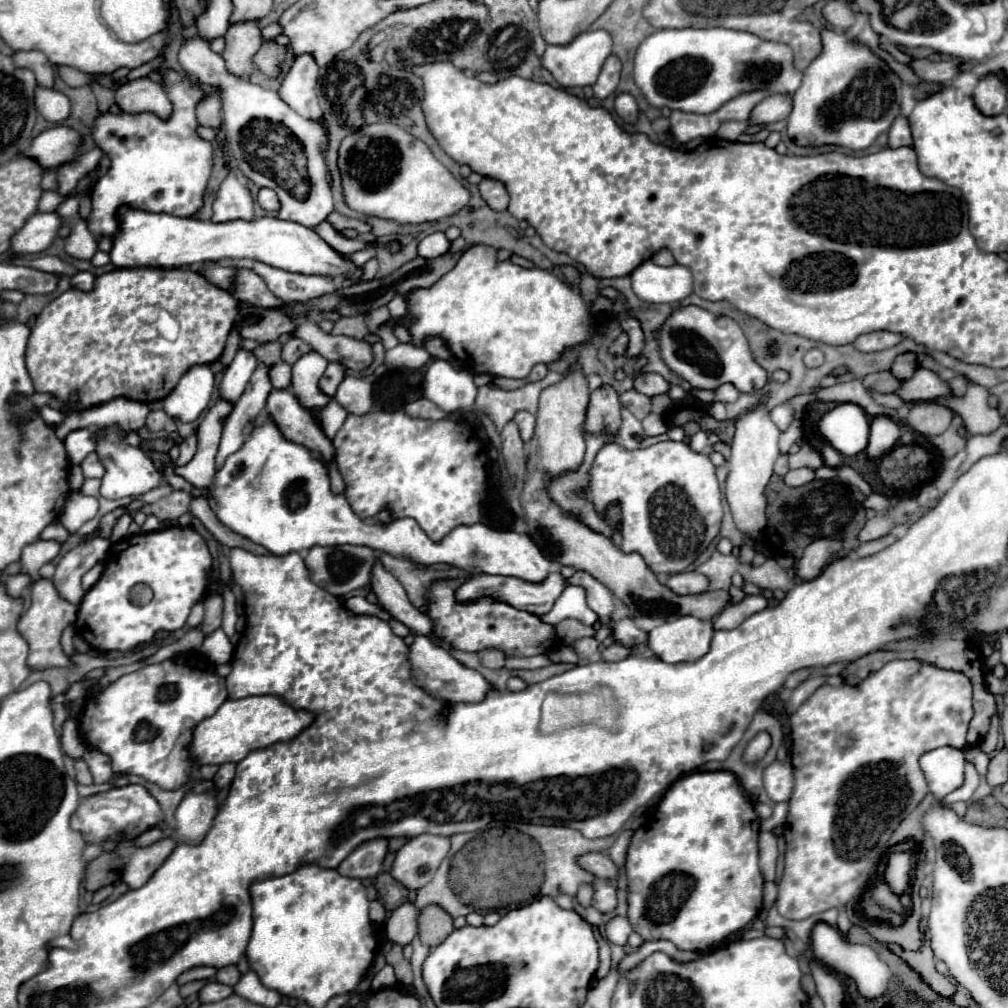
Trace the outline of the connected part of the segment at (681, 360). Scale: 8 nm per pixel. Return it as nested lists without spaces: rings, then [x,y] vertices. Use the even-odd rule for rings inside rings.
[[[683,307],[677,309],[661,327],[659,331],[659,351],[667,367],[677,373],[679,377],[687,379],[693,387],[699,389],[715,389],[721,383],[733,383],[741,393],[759,393],[763,395],[763,387],[767,385],[767,371],[763,371],[761,365],[755,363],[749,343],[741,331],[741,327],[731,317],[715,317],[713,313],[701,309],[701,307]]]

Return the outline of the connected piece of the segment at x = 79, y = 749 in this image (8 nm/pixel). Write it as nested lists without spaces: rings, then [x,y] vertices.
[[[69,719],[69,721],[65,723],[65,727],[63,727],[61,749],[63,749],[67,755],[71,755],[73,759],[83,757],[83,753],[85,753],[85,749],[87,749],[87,745],[85,745],[85,741],[81,739],[81,735],[79,735],[77,725],[75,725],[73,719]]]

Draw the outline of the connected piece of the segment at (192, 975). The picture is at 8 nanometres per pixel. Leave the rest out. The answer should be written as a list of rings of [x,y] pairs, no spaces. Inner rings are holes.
[[[195,967],[195,969],[187,971],[187,973],[183,973],[183,975],[177,979],[177,983],[183,985],[183,983],[193,981],[193,979],[209,979],[209,977],[213,977],[215,973],[217,973],[215,967]]]

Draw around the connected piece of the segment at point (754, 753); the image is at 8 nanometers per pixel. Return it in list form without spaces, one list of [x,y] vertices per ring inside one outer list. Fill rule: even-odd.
[[[767,731],[757,733],[757,735],[749,741],[749,745],[745,747],[745,751],[743,751],[743,761],[745,761],[747,765],[755,765],[757,761],[761,761],[761,759],[765,757],[765,753],[769,751],[769,747],[771,747],[771,735],[769,735]]]

